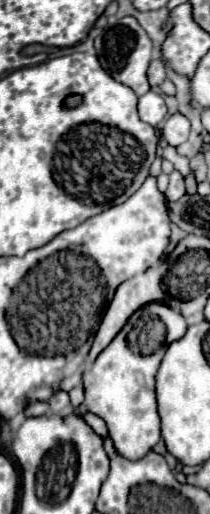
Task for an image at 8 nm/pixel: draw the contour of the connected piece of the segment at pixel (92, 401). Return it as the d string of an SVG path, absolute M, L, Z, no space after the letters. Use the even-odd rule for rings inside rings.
M146 304L134 312L118 336L98 354L84 378L84 390L90 412L98 414L108 424L108 436L114 440L116 450L138 460L146 456L160 440L160 418L154 398L154 376L162 362L164 350L170 346L164 340L182 338L188 322L182 312L174 312L168 304ZM128 334L128 336L126 336Z

